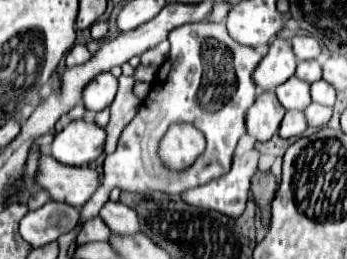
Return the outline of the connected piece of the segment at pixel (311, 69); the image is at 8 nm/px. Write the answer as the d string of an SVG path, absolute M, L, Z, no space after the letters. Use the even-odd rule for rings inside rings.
M305 60L305 62L299 62L297 64L297 72L295 72L297 78L305 80L305 82L317 82L321 80L321 66L317 60Z

